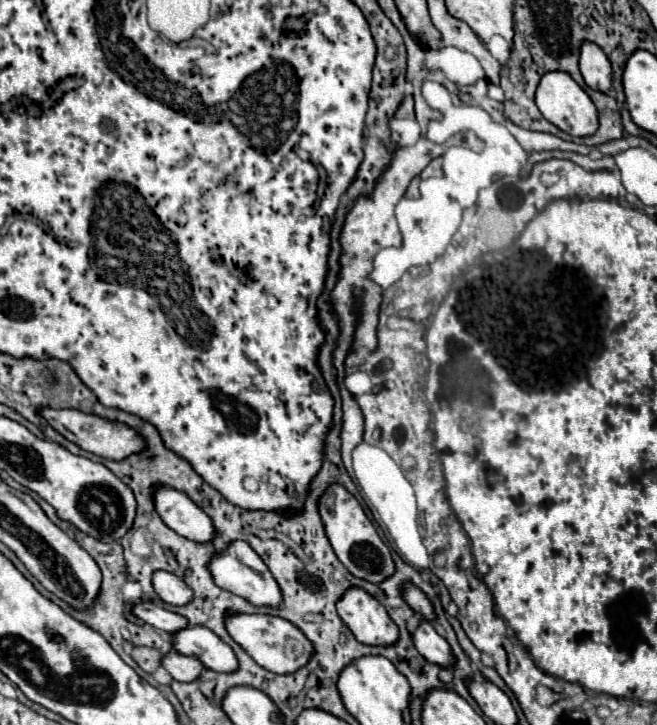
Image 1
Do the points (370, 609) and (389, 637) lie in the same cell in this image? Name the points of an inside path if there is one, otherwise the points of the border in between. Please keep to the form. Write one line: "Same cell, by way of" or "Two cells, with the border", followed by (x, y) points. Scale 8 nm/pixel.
Same cell, by way of (379, 626)

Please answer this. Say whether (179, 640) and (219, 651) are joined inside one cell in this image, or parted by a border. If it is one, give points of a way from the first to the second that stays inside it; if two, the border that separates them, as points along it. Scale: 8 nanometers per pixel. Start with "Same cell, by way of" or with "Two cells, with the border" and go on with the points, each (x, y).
Same cell, by way of (203, 640)

